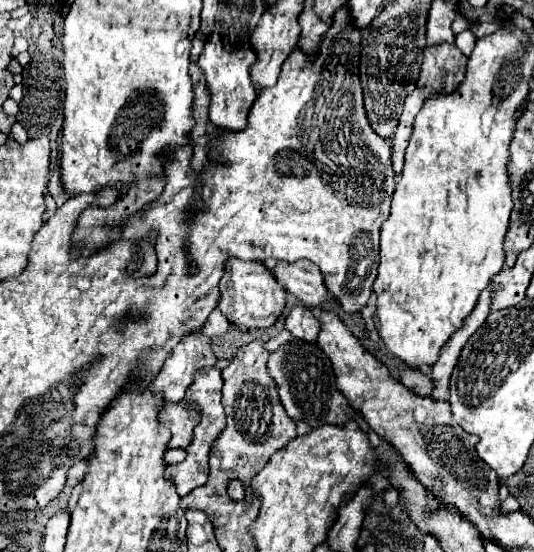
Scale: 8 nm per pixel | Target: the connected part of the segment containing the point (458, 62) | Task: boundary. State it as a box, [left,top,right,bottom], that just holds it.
[392,44,468,176]

